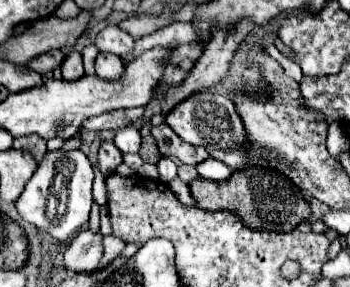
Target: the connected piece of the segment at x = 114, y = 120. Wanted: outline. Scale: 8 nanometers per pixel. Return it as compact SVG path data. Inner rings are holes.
M135 107L135 109L119 109L119 111L109 111L109 113L101 113L97 117L89 117L85 119L83 127L85 129L93 129L93 131L103 131L103 129L123 129L135 121L139 121L145 113L145 107Z

